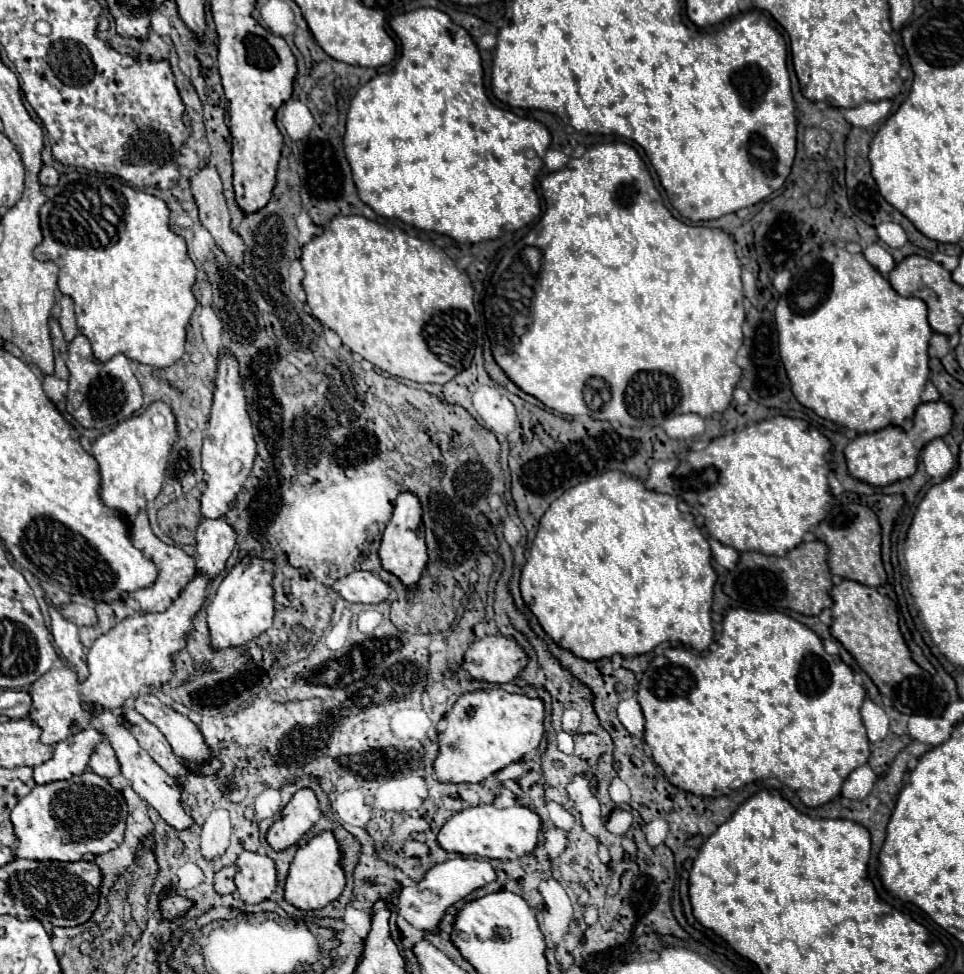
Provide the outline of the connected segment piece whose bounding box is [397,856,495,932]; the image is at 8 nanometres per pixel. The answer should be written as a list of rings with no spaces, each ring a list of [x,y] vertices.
[[[453,858],[443,864],[433,866],[425,878],[415,882],[415,886],[399,886],[397,890],[397,910],[399,916],[403,916],[411,926],[419,930],[435,932],[437,924],[441,922],[447,906],[455,904],[457,900],[465,898],[473,890],[481,888],[483,884],[495,880],[495,870],[487,860],[475,860],[475,858]]]

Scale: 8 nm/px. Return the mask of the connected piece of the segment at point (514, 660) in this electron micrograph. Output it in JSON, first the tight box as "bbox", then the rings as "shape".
{"bbox":[459,636,527,684],"shape":[[[485,636],[469,646],[459,670],[467,672],[471,680],[477,682],[505,684],[515,680],[525,664],[527,656],[513,638]]]}

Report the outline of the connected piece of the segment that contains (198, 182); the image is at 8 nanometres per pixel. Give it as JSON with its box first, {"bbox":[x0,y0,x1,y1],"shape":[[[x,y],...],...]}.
{"bbox":[191,162,245,264],"shape":[[[209,162],[205,168],[191,176],[191,192],[199,208],[199,220],[217,240],[217,244],[225,250],[233,264],[241,264],[245,244],[241,236],[231,232],[229,228],[229,212],[221,188],[221,178],[217,168]]]}

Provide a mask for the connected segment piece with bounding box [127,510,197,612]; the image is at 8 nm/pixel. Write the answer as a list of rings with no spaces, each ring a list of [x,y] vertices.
[[[145,510],[139,512],[139,516],[135,518],[135,524],[131,528],[131,542],[135,548],[139,548],[145,558],[149,558],[155,566],[157,566],[157,580],[147,586],[147,588],[141,588],[137,592],[131,592],[127,598],[131,600],[137,600],[139,606],[141,606],[141,612],[165,612],[167,606],[179,596],[179,592],[187,586],[187,582],[195,576],[195,558],[193,556],[187,556],[179,546],[169,546],[165,542],[161,542],[149,528],[149,520],[147,520],[147,514]]]

